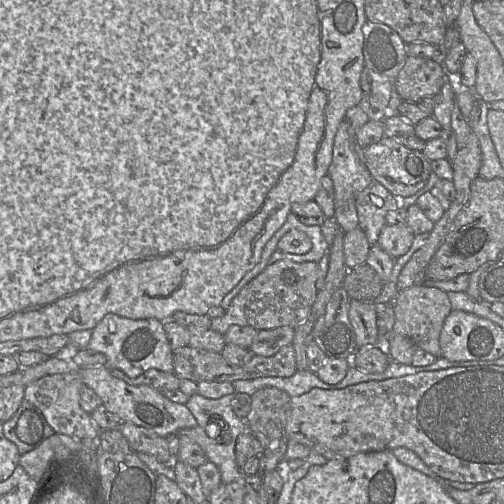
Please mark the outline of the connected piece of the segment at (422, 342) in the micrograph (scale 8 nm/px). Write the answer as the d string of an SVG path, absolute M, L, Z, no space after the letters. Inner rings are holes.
M415 284L401 292L393 304L395 322L392 332L408 337L418 348L436 358L441 356L439 337L446 317L452 311L446 292L423 284Z

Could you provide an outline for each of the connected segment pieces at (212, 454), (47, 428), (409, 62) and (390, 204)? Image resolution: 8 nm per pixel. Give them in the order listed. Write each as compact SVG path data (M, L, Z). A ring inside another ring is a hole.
M199 394L190 396L185 405L195 417L197 426L182 429L177 433L179 437L189 437L201 447L208 461L215 464L219 469L223 484L243 481L243 473L236 463L235 448L238 436L249 431L245 420L239 418L232 410L231 402L235 394L228 394L219 399L205 398Z
M25 399L17 412L3 422L3 433L17 446L20 455L32 451L55 434L42 412Z
M408 55L394 79L394 90L403 101L417 102L425 96L436 96L446 81L447 71L441 63Z
M372 183L356 197L358 227L365 233L371 245L378 243L385 217L390 210L403 207L403 197L393 196L380 183Z

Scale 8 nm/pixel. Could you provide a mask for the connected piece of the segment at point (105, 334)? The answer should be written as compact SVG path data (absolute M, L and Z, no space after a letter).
M107 314L92 330L88 348L105 355L105 366L119 369L130 378L136 378L153 368L172 373L173 351L164 333L163 323L157 319L128 319L116 314Z

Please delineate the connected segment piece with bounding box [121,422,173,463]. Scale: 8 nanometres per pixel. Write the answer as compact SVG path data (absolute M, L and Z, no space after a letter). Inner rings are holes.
M123 422L121 432L135 452L147 453L163 463L173 460L166 438L132 422Z

